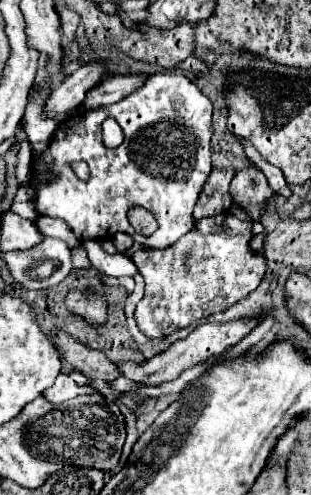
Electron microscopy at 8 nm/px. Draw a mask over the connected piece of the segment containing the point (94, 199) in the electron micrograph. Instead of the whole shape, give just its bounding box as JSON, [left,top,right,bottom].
[32,72,212,250]

